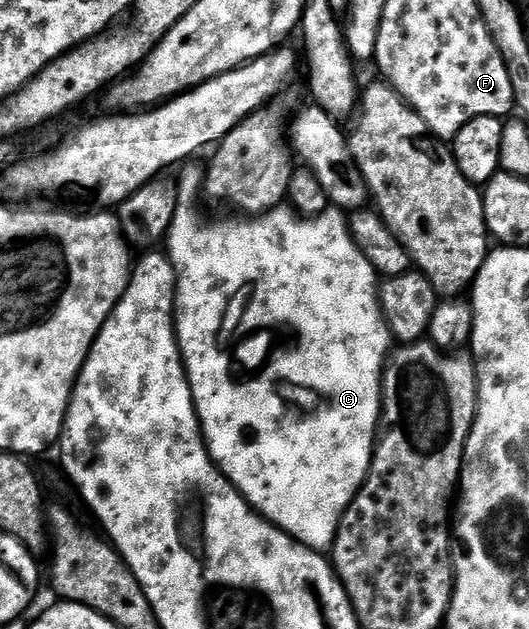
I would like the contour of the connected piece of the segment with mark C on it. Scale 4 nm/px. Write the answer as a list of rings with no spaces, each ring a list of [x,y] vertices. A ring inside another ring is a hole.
[[[290,206],[274,207],[257,214],[236,215],[231,220],[214,220],[209,224],[202,220],[196,209],[183,207],[168,233],[168,255],[174,271],[178,273],[178,286],[174,290],[178,349],[183,352],[186,348],[270,348],[270,340],[278,340],[278,348],[270,348],[270,356],[248,356],[248,372],[196,372],[194,376],[214,378],[191,378],[194,408],[198,411],[198,423],[202,426],[202,438],[206,441],[210,457],[231,484],[246,497],[250,507],[306,547],[326,550],[333,545],[346,507],[354,501],[354,495],[362,489],[362,483],[370,473],[370,461],[374,458],[376,437],[380,432],[382,381],[392,352],[390,328],[382,314],[380,276],[359,250],[347,213],[339,207],[331,206],[318,216],[299,214]]]

